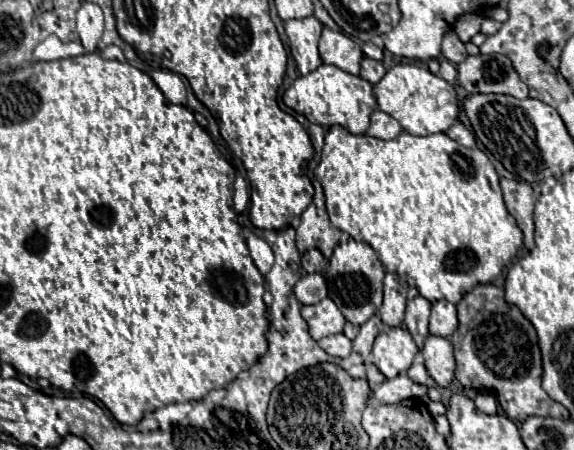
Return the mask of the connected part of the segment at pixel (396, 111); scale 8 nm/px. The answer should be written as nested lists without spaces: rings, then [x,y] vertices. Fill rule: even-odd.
[[[398,63],[386,75],[374,83],[374,95],[378,101],[378,107],[392,115],[404,131],[410,135],[430,135],[430,133],[444,133],[454,121],[458,119],[458,99],[456,91],[450,83],[446,83],[442,77],[432,75],[424,67]],[[444,91],[444,99],[438,99],[438,95]]]

